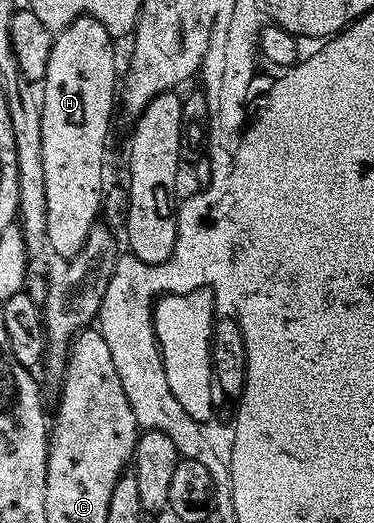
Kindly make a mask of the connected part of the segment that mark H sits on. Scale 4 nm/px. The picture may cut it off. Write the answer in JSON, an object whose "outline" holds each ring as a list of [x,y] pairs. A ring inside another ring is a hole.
{"outline":[[[76,19],[74,23],[72,23],[67,30],[60,32],[53,40],[53,52],[51,53],[51,61],[47,65],[47,73],[45,74],[43,80],[43,88],[45,87],[45,95],[43,91],[43,102],[41,104],[41,108],[43,109],[43,169],[47,173],[47,243],[50,243],[53,246],[53,251],[57,255],[62,255],[65,258],[65,261],[72,261],[76,258],[77,254],[83,249],[85,242],[87,241],[87,237],[91,233],[91,229],[95,226],[98,226],[99,219],[97,219],[97,214],[101,211],[101,198],[105,195],[105,146],[109,143],[109,126],[113,123],[113,103],[115,107],[115,100],[119,95],[119,71],[117,75],[117,55],[113,52],[113,46],[115,46],[115,40],[113,36],[107,33],[107,29],[101,24],[99,21],[95,21],[94,19]]]}

